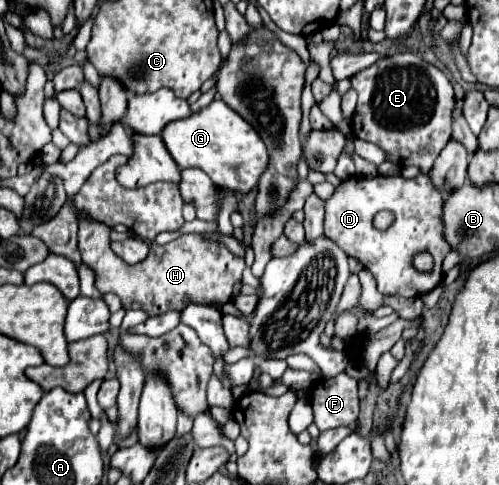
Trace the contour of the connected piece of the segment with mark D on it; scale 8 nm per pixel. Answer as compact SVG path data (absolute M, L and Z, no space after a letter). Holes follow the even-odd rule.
M418 175L414 179L398 177L352 177L344 181L342 187L326 201L326 219L324 219L324 233L334 237L342 249L350 257L356 257L378 281L378 291L388 295L402 295L402 297L420 297L430 289L438 287L444 271L442 261L444 255L450 251L450 245L442 241L442 195L432 185L428 175ZM388 209L396 215L396 221L390 229L378 231L372 225L372 219L378 211ZM418 251L428 251L434 257L434 271L432 273L418 273L412 267L412 257Z

